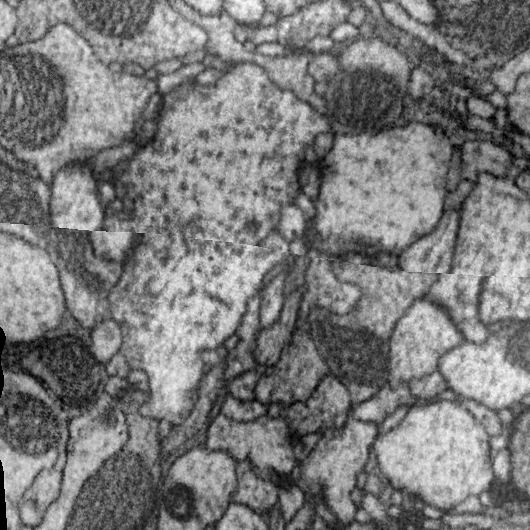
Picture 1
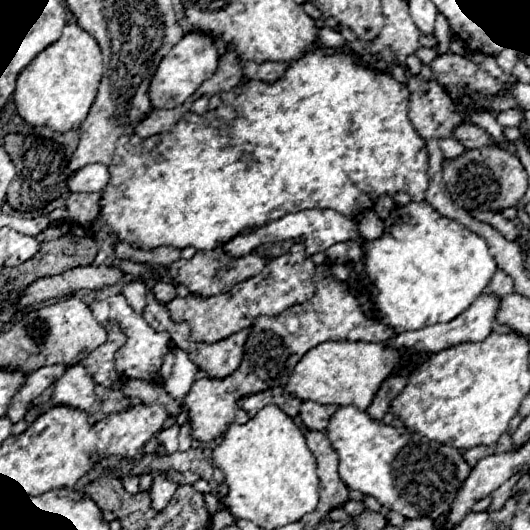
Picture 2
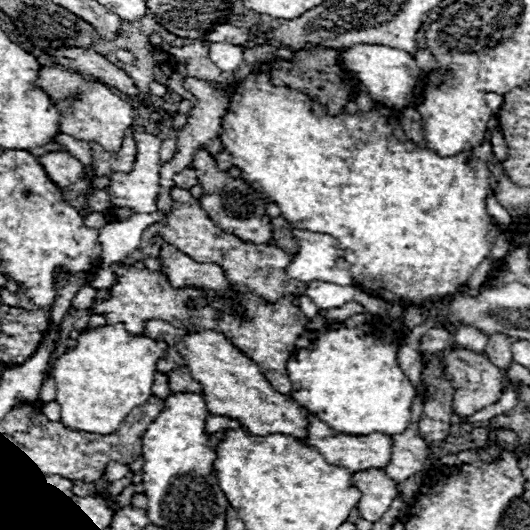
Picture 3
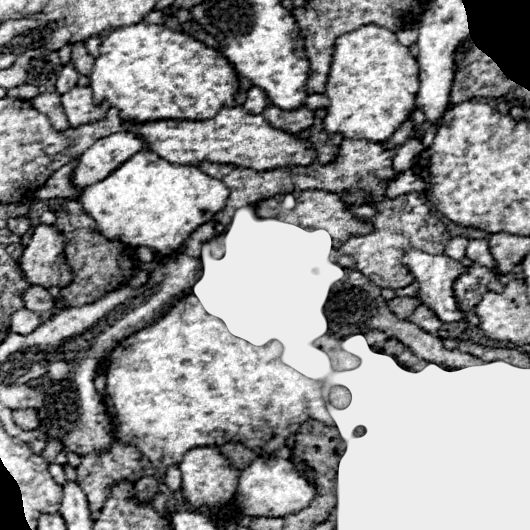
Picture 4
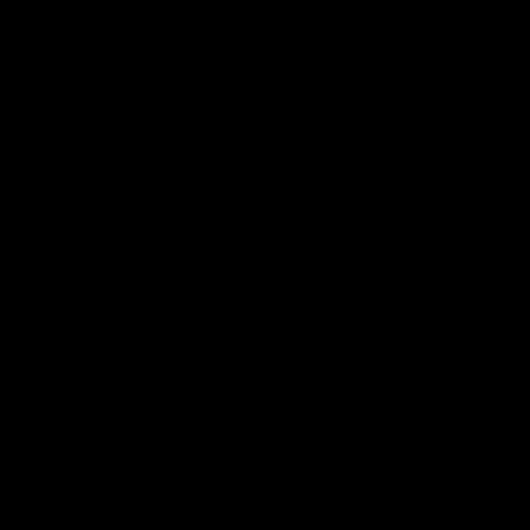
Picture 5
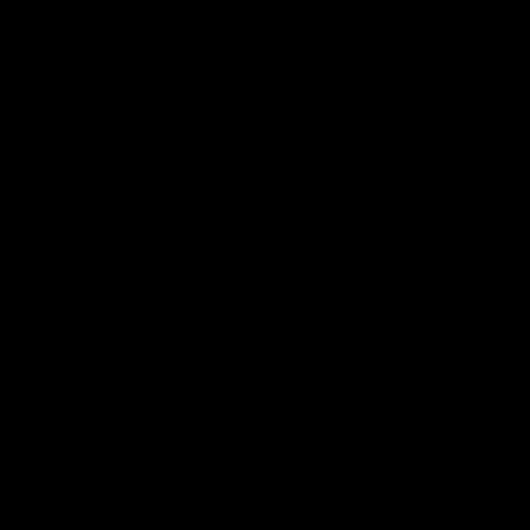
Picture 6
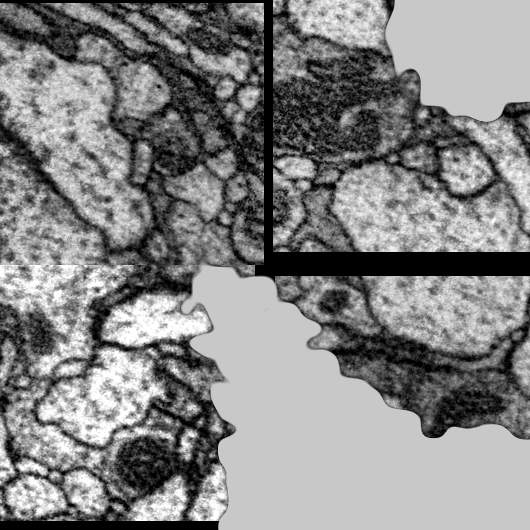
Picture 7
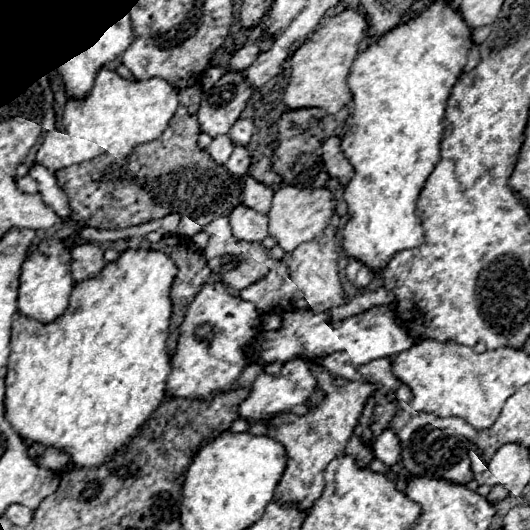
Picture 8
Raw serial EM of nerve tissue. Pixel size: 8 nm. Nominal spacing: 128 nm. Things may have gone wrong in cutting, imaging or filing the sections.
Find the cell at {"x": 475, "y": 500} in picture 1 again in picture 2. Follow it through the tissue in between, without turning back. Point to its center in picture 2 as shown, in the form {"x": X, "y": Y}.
{"x": 221, "y": 519}

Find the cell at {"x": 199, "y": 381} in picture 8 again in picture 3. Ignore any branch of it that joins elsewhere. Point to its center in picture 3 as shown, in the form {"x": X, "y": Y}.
{"x": 320, "y": 259}

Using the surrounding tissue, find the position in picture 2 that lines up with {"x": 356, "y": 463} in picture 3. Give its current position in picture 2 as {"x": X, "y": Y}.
{"x": 496, "y": 320}

